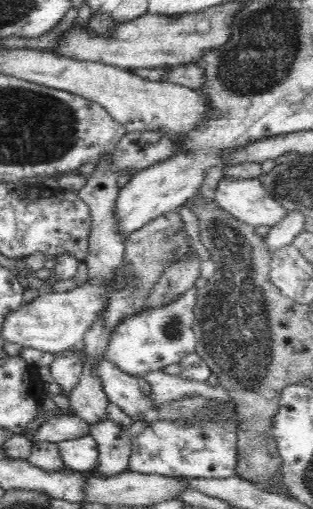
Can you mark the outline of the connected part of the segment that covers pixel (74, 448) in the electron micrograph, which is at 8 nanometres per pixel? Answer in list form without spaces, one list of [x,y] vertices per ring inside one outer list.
[[[91,434],[58,443],[67,469],[93,473],[98,464],[98,443]]]

